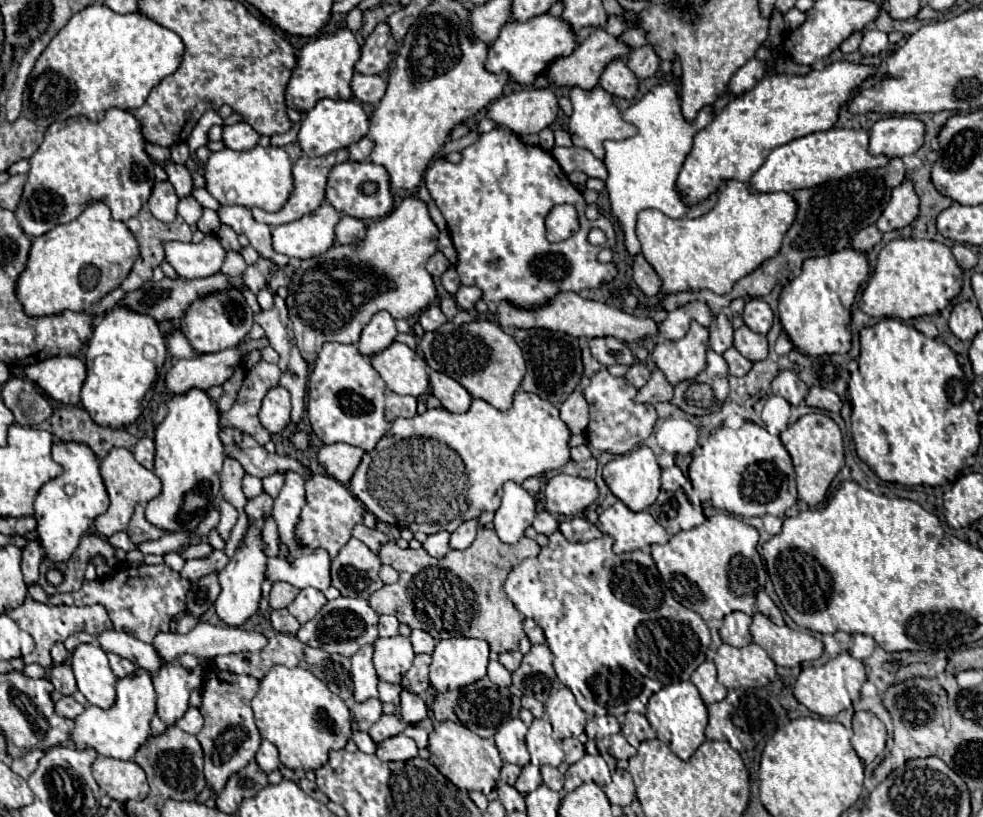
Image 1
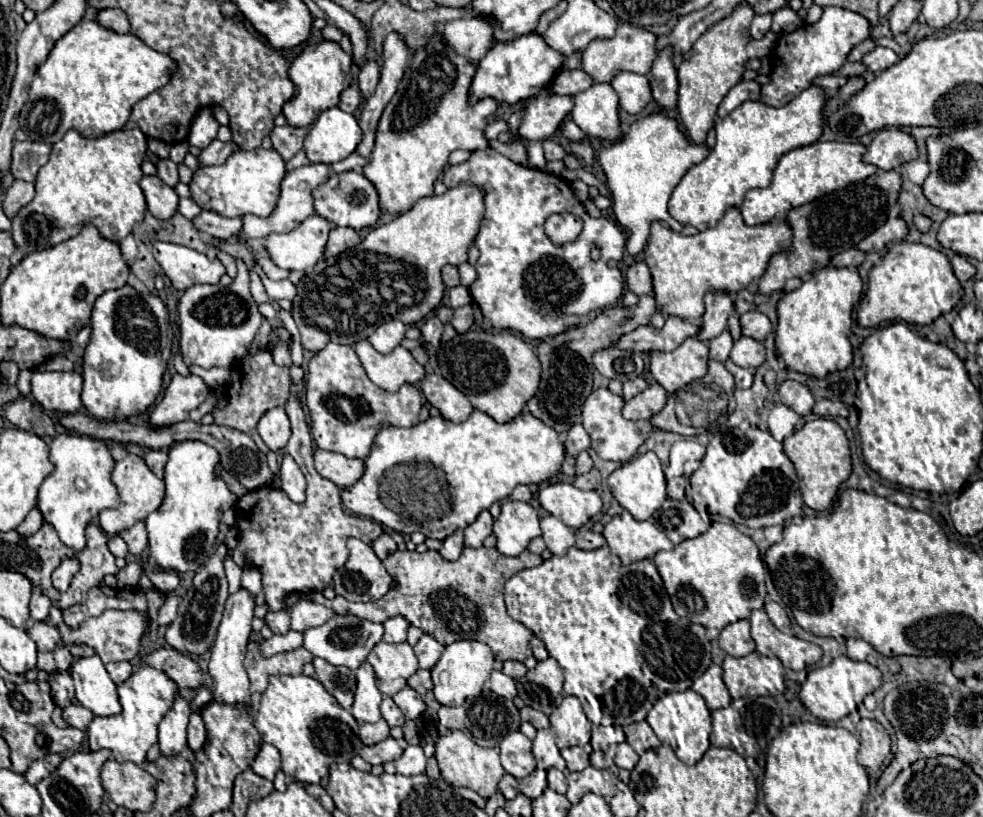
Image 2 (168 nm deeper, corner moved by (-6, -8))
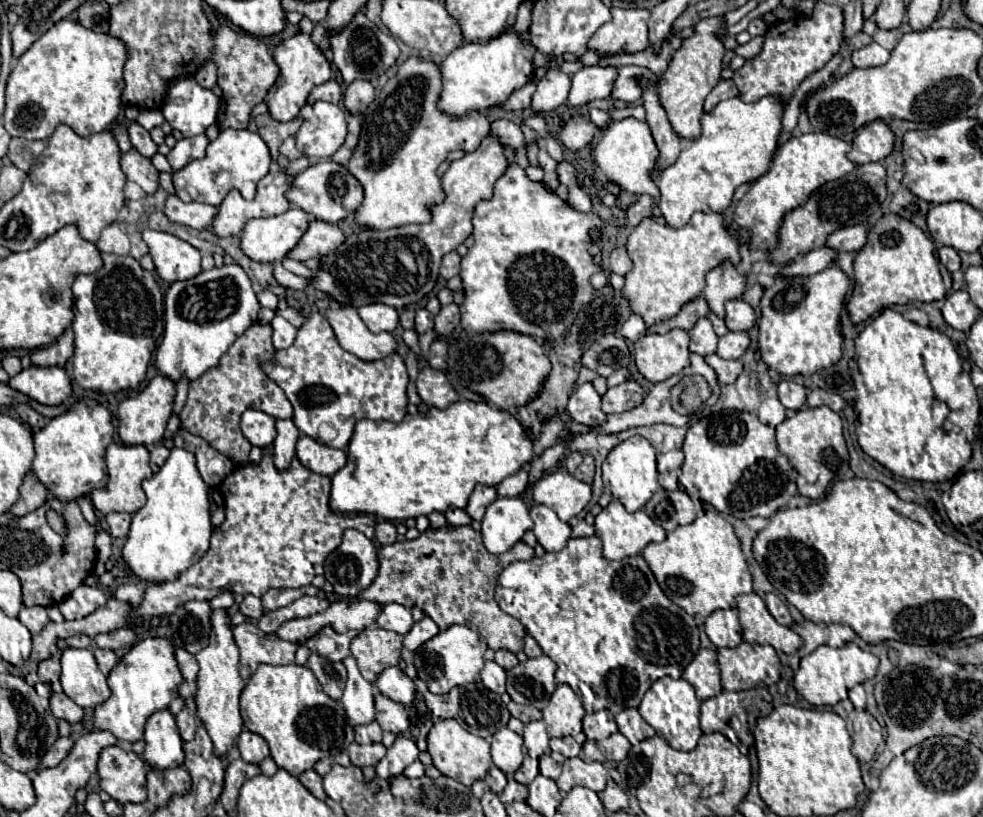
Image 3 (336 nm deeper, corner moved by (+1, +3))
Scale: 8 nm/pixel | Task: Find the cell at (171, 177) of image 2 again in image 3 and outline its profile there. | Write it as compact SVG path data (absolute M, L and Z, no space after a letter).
M133 121L129 127L127 127L127 133L129 133L129 139L133 143L133 147L147 159L151 159L155 153L157 153L157 145L151 141L151 135L147 129L143 129L137 121Z

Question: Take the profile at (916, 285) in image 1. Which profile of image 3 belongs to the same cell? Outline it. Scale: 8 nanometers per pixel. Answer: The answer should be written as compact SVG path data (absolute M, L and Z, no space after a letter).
M883 215L867 231L867 243L857 251L853 261L855 287L847 303L849 319L853 323L863 323L879 309L891 305L905 305L911 301L939 301L952 288L951 274L942 263L937 261L935 245L929 241L925 231L915 223L899 215Z

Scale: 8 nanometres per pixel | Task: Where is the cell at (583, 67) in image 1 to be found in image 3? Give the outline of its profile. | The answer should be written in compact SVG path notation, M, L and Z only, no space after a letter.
M611 9L613 19L589 41L589 49L597 49L599 53L619 55L619 53L637 53L649 47L647 37L647 9Z

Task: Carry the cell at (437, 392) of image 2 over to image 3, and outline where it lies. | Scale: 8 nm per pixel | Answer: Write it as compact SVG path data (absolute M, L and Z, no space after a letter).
M425 367L419 371L417 393L425 405L439 407L439 409L445 409L447 405L459 401L459 393L449 383L447 375L433 367Z

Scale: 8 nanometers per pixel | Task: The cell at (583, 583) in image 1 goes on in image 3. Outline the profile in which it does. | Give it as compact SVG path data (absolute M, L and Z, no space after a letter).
M593 535L571 539L559 553L545 553L531 561L517 561L505 567L499 575L495 601L505 613L519 619L527 633L539 643L543 653L557 663L555 677L559 683L567 683L573 689L577 687L577 681L583 681L607 701L607 709L611 709L611 713L619 713L641 703L647 691L647 681L653 683L667 673L681 675L681 671L671 665L689 665L699 651L699 631L695 619L667 599L641 555L609 561L603 559L601 551L601 539Z

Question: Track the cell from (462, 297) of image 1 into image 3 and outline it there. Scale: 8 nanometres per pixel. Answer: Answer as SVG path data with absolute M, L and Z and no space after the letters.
M455 303L443 307L435 317L435 331L439 337L447 337L459 325L459 307Z

